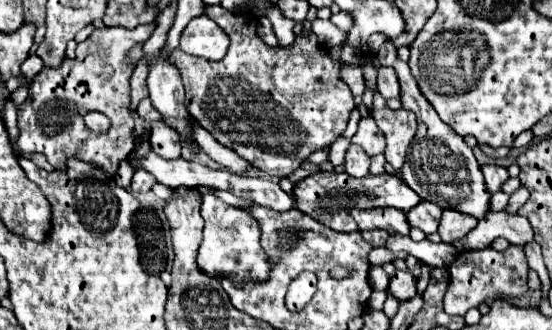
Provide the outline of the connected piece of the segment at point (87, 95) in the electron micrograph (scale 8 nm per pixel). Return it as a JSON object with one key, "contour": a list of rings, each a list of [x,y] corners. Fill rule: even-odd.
{"contour":[[[154,23],[142,25],[136,29],[108,27],[104,31],[94,31],[94,35],[78,45],[76,57],[64,59],[62,67],[44,67],[30,83],[28,99],[18,107],[18,129],[20,135],[16,139],[16,147],[22,153],[42,153],[48,163],[64,171],[66,159],[78,157],[82,161],[94,163],[106,173],[116,173],[118,163],[128,159],[134,149],[134,139],[130,135],[134,121],[130,117],[130,75],[134,71],[126,61],[126,53],[132,45],[144,43],[154,31]],[[90,41],[98,47],[90,47]],[[88,111],[100,111],[110,117],[112,127],[106,137],[96,135],[86,129],[84,115]]]}

